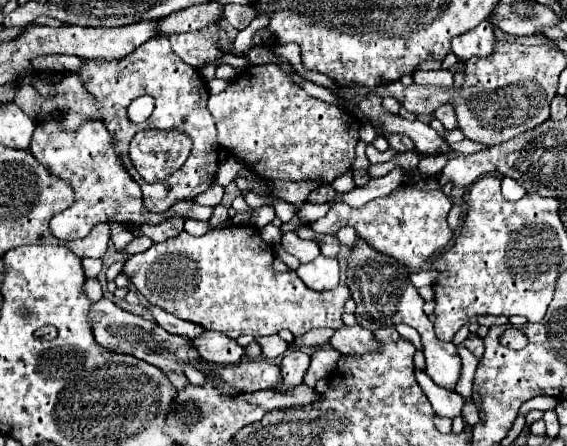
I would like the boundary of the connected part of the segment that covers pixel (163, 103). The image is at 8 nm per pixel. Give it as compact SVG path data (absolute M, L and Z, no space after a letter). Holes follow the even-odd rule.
M165 36L151 38L145 44L141 44L131 56L125 56L117 62L101 62L101 60L85 60L85 64L79 68L83 82L87 84L87 90L103 104L103 124L115 138L117 152L121 154L121 160L127 168L127 172L137 180L137 184L143 190L143 204L147 210L155 214L167 212L173 204L179 200L194 199L197 194L205 192L213 180L219 166L219 142L215 132L215 122L211 112L207 110L207 98L209 90L199 72L183 62L169 46L169 40ZM149 94L155 98L155 110L153 116L147 118L143 124L133 124L127 118L127 106L143 96ZM141 130L177 130L181 134L187 134L193 140L191 154L187 162L173 172L165 182L159 184L147 184L139 172L135 172L135 166L129 160L129 142L131 138Z

